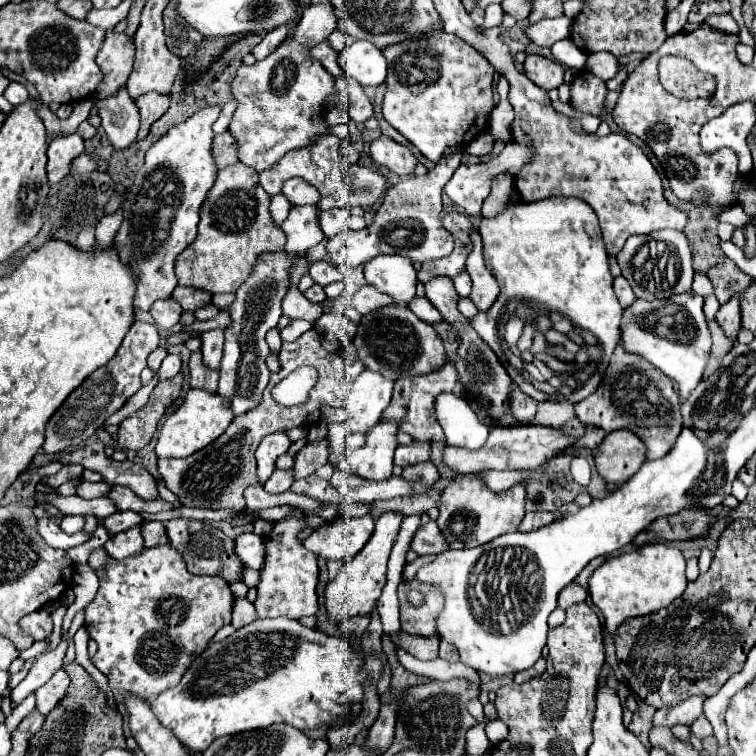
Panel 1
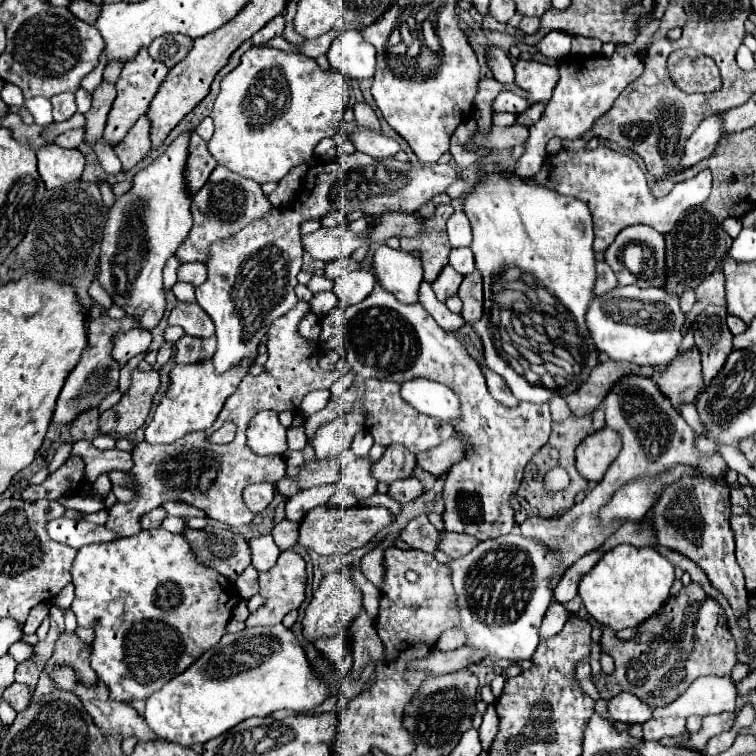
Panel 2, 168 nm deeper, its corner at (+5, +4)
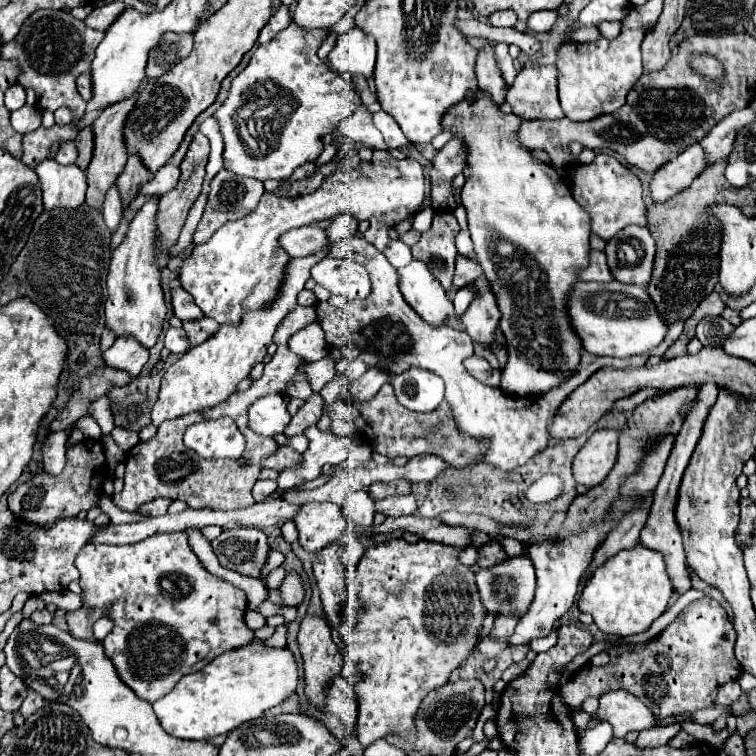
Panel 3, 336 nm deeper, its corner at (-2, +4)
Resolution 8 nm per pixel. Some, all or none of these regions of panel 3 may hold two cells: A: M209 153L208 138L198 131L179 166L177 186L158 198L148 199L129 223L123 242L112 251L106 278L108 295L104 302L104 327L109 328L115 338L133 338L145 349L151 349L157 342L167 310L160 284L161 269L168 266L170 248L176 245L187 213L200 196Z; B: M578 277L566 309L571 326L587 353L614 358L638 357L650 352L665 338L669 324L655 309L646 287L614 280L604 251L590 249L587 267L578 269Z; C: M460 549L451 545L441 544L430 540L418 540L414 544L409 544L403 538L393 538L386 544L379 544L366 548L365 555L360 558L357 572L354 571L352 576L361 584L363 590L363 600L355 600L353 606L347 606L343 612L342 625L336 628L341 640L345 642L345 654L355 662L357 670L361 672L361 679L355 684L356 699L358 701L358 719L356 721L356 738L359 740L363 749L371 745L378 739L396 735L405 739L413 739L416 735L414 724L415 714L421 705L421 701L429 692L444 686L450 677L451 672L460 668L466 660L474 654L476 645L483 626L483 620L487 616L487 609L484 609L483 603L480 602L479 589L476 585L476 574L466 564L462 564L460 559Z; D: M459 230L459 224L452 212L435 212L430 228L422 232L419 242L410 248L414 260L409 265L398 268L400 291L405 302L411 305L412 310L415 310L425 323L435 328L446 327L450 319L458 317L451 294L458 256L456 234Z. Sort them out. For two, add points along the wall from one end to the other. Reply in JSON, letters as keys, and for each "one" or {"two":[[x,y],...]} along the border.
{"A":{"two":[[158,198],[157,211],[154,217],[158,231],[157,248],[153,260],[160,269]]},"B":{"two":[[613,279],[610,281],[579,280]]},"C":"one","D":{"two":[[414,259],[420,259],[439,284],[450,294]]}}

